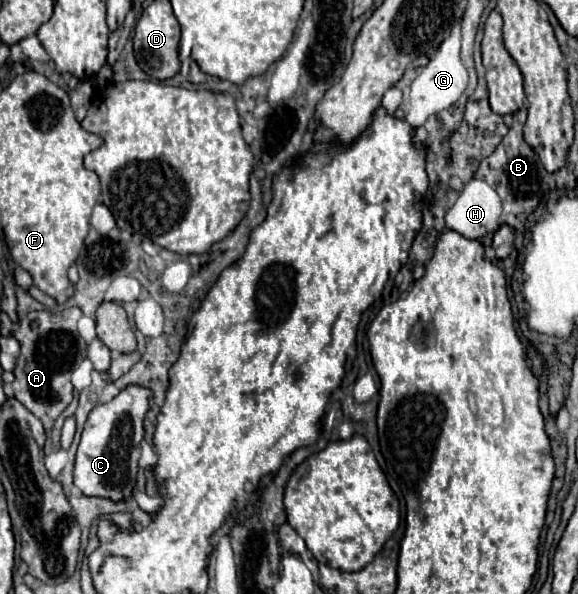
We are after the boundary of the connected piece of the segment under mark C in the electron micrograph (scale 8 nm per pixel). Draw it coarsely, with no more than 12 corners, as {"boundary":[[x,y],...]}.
{"boundary":[[153,392],[91,410],[75,458],[83,494],[121,500],[137,476]]}

